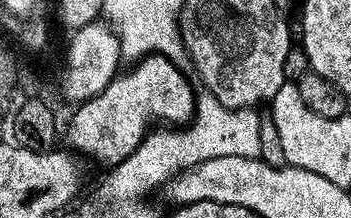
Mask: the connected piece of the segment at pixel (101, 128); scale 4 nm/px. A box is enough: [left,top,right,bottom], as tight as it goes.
[67,54,197,167]

